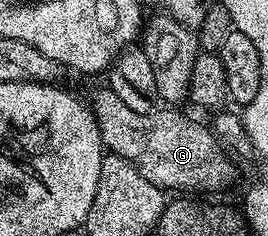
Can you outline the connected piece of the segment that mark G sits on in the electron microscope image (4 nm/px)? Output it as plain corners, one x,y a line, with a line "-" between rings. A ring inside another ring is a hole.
108,87
97,89
91,97
91,108
101,136
102,146
108,152
127,159
137,168
139,175
151,183
155,183
161,190
169,189
225,189
233,181
233,165
225,158
226,150
219,144
216,136
208,128
188,121
181,113
176,113
173,107
156,107
147,114
131,111
123,103
115,91

